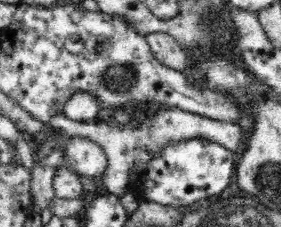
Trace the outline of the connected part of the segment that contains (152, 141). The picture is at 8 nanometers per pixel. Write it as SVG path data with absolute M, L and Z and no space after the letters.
M164 107L164 111L156 114L149 122L130 126L118 126L118 124L106 124L104 121L78 122L68 119L63 112L51 117L49 121L53 127L62 129L64 137L77 135L78 137L89 137L95 141L105 153L108 160L107 168L102 175L105 188L108 193L122 196L124 189L128 185L128 177L134 171L134 165L140 165L154 157L166 143L176 143L176 141L186 141L190 137L203 137L209 139L229 149L237 152L238 147L244 141L244 126L240 123L230 123L210 119L206 116L182 111L178 108Z

